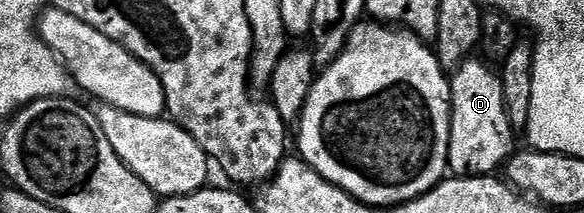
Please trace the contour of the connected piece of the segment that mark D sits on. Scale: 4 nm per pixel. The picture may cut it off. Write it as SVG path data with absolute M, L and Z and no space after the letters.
M481 59L464 61L452 74L449 90L453 96L453 114L449 132L448 172L454 177L487 177L496 174L498 172L496 169L500 165L502 168L515 153L515 148L513 149L515 130L511 127L511 119L507 117L500 72L492 64Z

